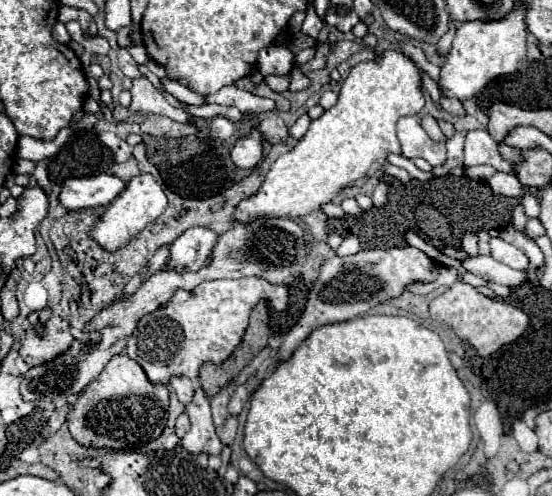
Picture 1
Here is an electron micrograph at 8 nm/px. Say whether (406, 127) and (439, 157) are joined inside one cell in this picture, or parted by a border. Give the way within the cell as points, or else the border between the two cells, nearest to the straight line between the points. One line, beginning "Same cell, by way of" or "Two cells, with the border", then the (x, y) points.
Same cell, by way of (434, 157)

